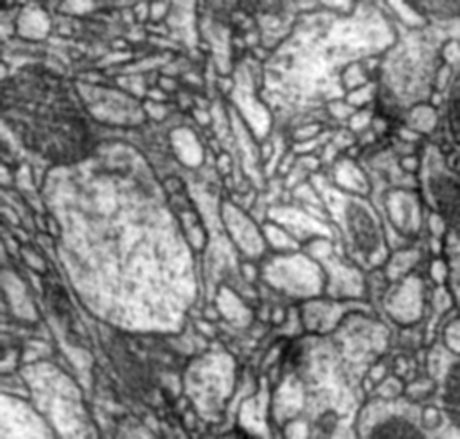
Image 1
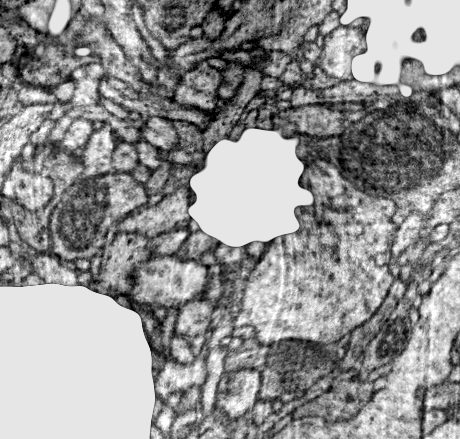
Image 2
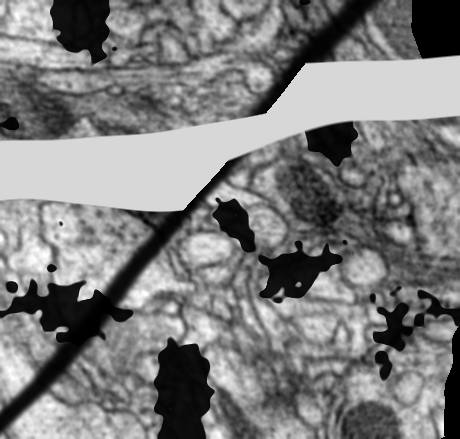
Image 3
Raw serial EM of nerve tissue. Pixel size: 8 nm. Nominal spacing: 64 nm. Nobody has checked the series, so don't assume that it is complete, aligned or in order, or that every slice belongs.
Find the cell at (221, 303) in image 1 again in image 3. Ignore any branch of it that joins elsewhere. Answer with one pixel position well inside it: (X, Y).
(219, 275)

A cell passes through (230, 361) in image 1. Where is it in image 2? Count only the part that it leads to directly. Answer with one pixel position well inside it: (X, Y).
(238, 391)

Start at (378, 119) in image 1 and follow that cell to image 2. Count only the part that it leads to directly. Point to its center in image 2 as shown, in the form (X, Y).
(58, 133)

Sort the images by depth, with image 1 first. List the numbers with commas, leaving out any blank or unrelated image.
1, 2, 3

